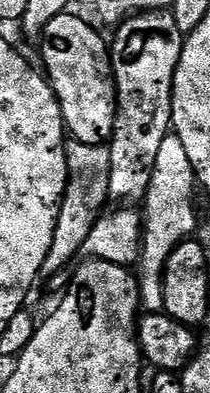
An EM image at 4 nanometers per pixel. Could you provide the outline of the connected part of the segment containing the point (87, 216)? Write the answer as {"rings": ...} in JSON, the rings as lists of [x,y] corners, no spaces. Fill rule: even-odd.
{"rings":[[[69,141],[66,142],[65,152],[69,162],[69,184],[65,196],[61,199],[55,237],[51,237],[51,250],[47,253],[47,261],[43,261],[41,274],[45,277],[64,272],[69,267],[68,263],[83,251],[88,244],[91,229],[106,210],[105,202],[109,203],[111,199],[109,193],[111,157],[108,146],[83,145],[76,141]]]}

